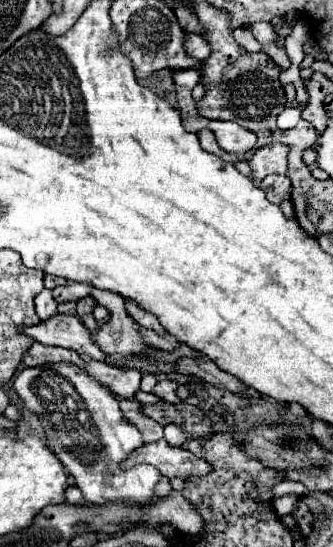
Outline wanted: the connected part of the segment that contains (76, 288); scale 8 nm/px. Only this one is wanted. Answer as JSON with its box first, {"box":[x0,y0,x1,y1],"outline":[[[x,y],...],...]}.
{"box":[52,282,94,302],"outline":[[[68,282],[68,284],[64,284],[64,286],[54,288],[52,294],[54,294],[56,302],[66,302],[66,300],[78,302],[78,300],[86,298],[86,296],[90,294],[92,288],[94,288],[92,284],[84,284],[84,282]]]}

